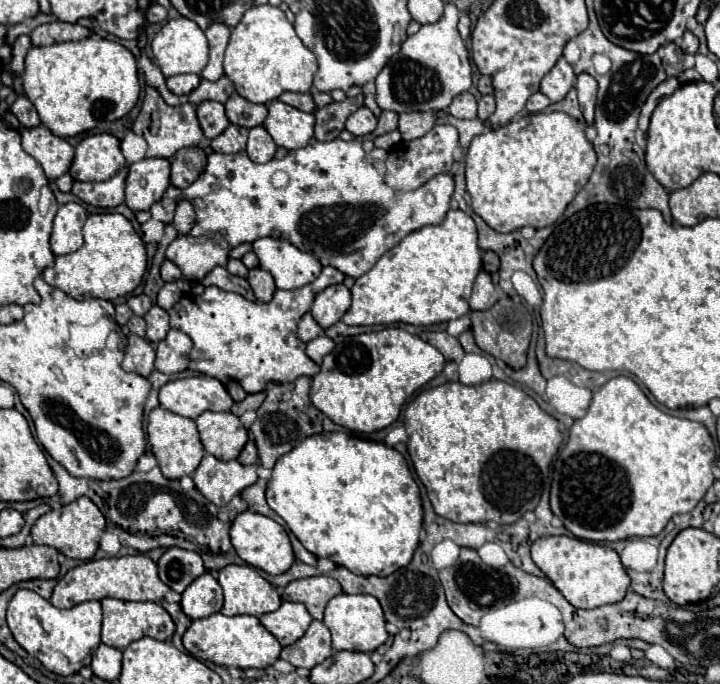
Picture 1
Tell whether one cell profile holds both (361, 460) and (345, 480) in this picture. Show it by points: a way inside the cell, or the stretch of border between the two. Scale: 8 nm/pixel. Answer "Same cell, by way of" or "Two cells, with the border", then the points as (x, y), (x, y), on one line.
Same cell, by way of (347, 465)

